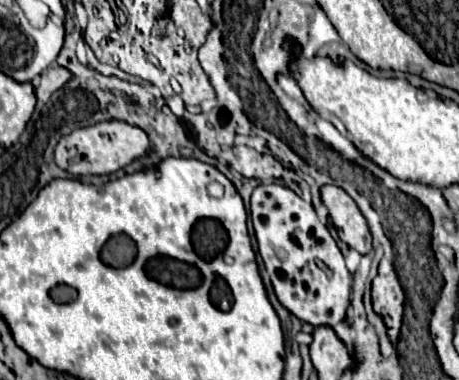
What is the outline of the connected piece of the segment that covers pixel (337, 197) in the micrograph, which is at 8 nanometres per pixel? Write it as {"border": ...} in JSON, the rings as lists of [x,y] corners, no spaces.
{"border":[[[323,185],[321,201],[329,211],[329,217],[333,221],[333,227],[337,229],[339,239],[347,243],[351,249],[359,251],[361,255],[369,253],[371,233],[357,203],[337,185]]]}

